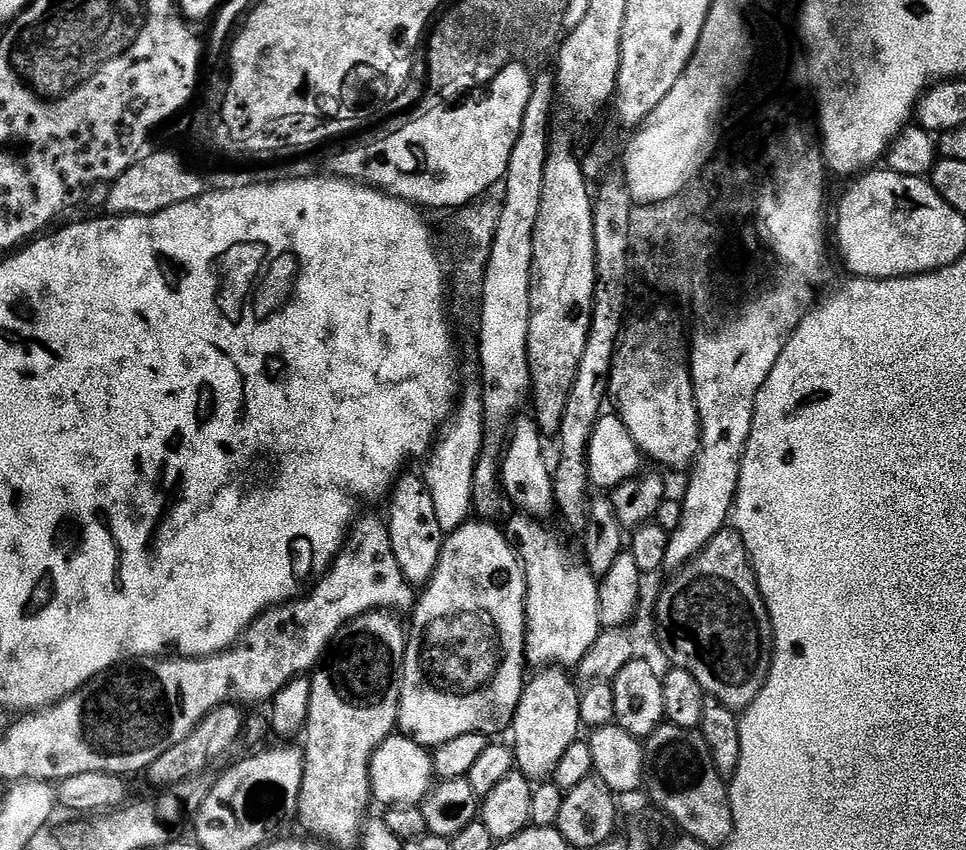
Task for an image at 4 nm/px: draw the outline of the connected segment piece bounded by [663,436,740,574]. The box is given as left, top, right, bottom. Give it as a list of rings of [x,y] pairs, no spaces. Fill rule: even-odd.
[[[701,437],[701,447],[704,453],[696,457],[692,476],[692,485],[682,495],[682,515],[678,526],[668,538],[666,562],[663,566],[665,573],[677,574],[693,560],[708,543],[725,531],[730,513],[734,508],[736,487],[740,484],[740,466],[738,463],[738,445],[734,438],[705,438]]]

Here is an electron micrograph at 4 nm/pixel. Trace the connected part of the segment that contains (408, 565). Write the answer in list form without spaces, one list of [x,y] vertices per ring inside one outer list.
[[[404,476],[395,483],[390,494],[390,516],[387,516],[386,523],[392,550],[405,580],[414,588],[422,588],[433,576],[445,535],[435,518],[429,493],[425,492],[421,479],[416,478]]]

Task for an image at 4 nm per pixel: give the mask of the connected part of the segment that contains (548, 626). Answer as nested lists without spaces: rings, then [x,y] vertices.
[[[516,518],[511,532],[519,545],[528,548],[524,586],[532,584],[532,592],[524,589],[524,654],[529,665],[578,666],[602,631],[598,580],[587,563],[572,561],[571,554],[554,533],[541,535],[537,527],[539,525],[529,519]]]

